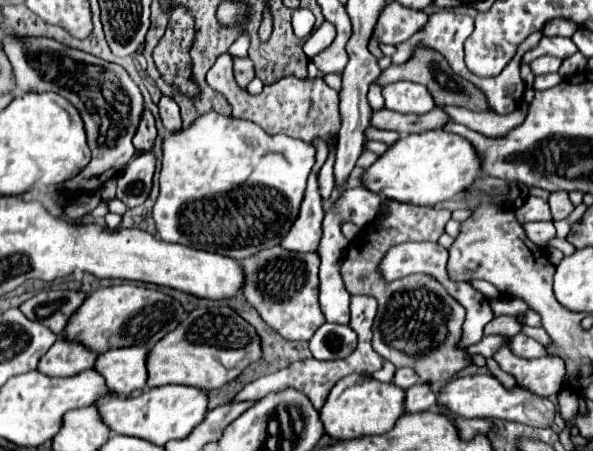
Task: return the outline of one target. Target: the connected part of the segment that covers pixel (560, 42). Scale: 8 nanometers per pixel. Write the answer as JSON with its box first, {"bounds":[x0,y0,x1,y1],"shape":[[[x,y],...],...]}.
{"bounds":[523,37,577,63],"shape":[[[543,37],[541,43],[535,49],[531,49],[523,55],[523,63],[531,63],[533,59],[543,57],[543,55],[553,55],[553,57],[559,57],[559,59],[567,59],[573,53],[577,53],[577,47],[573,45],[571,39],[567,39],[567,37]]]}

